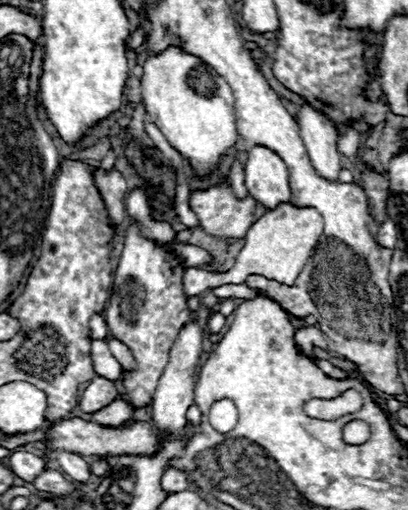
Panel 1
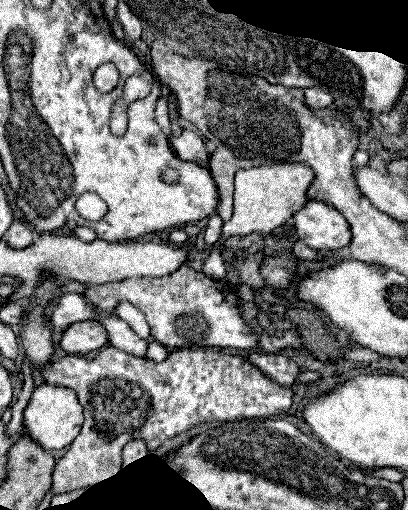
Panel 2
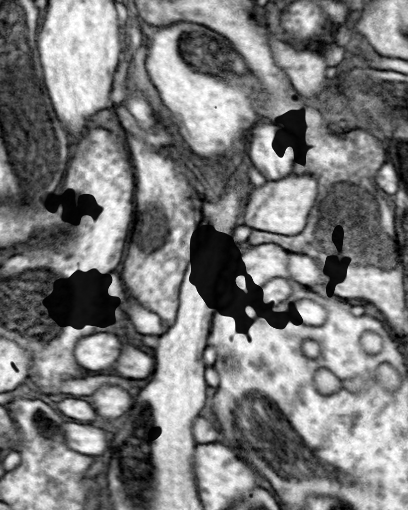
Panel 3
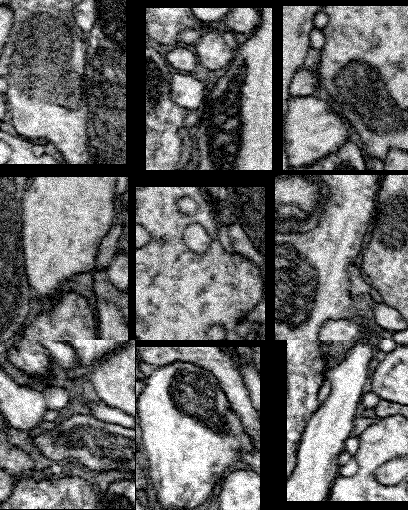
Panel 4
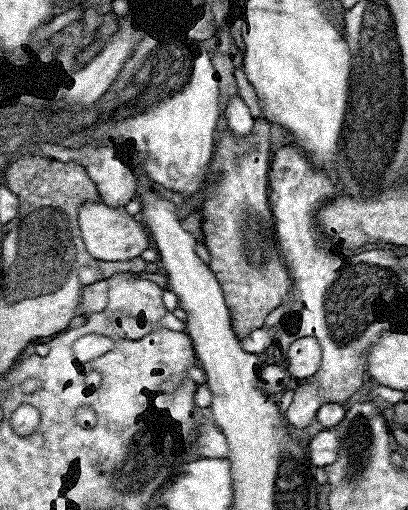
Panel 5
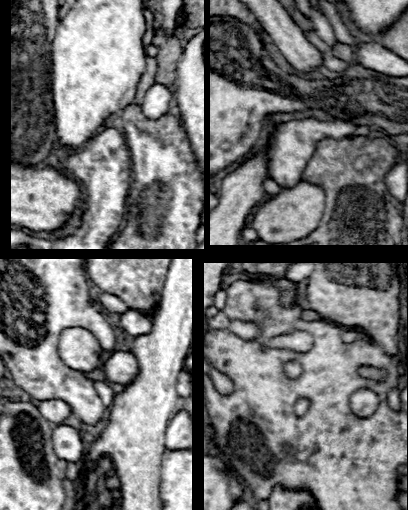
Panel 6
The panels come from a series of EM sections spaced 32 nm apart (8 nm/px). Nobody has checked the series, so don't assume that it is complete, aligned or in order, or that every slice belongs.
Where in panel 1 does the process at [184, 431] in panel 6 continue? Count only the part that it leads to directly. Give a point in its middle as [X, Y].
[173, 480]

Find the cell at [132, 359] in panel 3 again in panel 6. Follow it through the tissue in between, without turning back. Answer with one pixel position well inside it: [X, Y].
[124, 369]

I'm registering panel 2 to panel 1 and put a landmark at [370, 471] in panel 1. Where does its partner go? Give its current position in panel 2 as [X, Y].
[74, 52]

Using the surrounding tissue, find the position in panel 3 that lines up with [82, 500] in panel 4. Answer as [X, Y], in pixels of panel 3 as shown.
[370, 151]

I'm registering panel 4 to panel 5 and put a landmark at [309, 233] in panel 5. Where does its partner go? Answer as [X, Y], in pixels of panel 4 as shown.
[336, 209]

